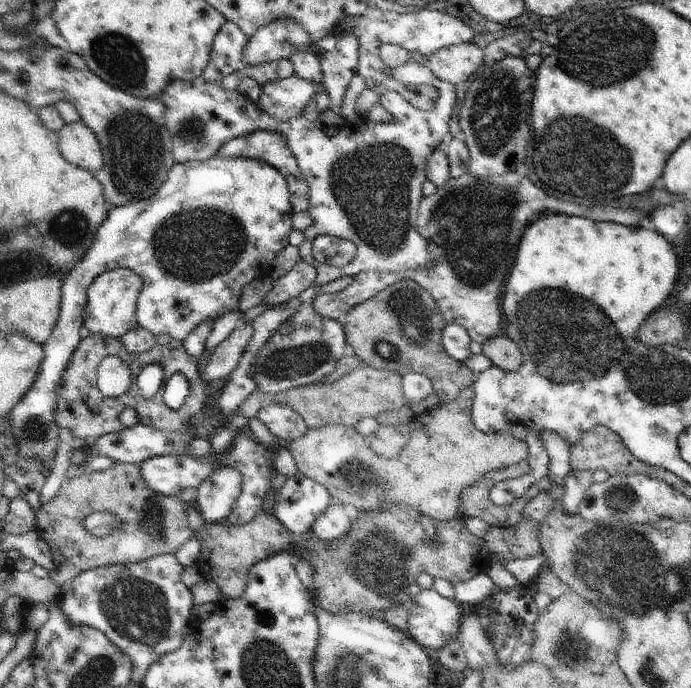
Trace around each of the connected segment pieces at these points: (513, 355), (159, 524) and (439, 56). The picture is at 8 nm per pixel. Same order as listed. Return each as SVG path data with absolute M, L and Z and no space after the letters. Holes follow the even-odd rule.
M505 334L487 340L482 348L482 354L489 358L494 365L505 371L514 372L522 366L521 350Z
M118 463L103 471L70 477L58 494L37 512L35 530L45 540L55 564L50 577L62 586L88 569L145 561L156 555L178 552L196 533L187 525L186 504L178 497L154 492L140 476L141 464ZM108 511L123 520L123 526L106 537L90 534L83 522L92 513Z
M468 41L437 50L424 65L434 76L454 85L468 80L483 64L483 56L483 49Z

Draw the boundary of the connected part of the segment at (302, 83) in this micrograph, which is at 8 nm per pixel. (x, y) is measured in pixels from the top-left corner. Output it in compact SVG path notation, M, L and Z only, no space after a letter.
M292 75L287 79L266 83L255 103L262 112L284 121L299 117L308 101L320 90L325 90L322 84L317 85Z

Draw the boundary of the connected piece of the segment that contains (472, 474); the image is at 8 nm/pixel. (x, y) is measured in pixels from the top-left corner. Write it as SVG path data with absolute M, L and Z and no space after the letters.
M471 386L464 387L463 392L452 402L441 404L430 413L412 415L409 420L410 444L398 456L389 459L377 455L360 433L353 427L344 425L307 429L300 438L285 444L293 454L299 472L324 485L334 500L344 506L354 505L360 512L378 512L394 505L406 505L424 516L445 521L458 516L461 490L466 485L475 483L484 473L502 470L527 460L529 455L526 441L513 437L510 430L483 433L472 424L471 406L474 395Z

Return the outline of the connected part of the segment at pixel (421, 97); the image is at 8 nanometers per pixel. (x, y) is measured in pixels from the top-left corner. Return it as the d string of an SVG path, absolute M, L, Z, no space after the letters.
M366 78L365 85L367 89L375 93L379 92L380 94L388 91L396 91L403 95L412 106L423 111L432 108L439 97L438 89L429 84L421 84L418 86L412 86L412 84L403 85L396 80L387 83L377 83L376 80L372 78Z

